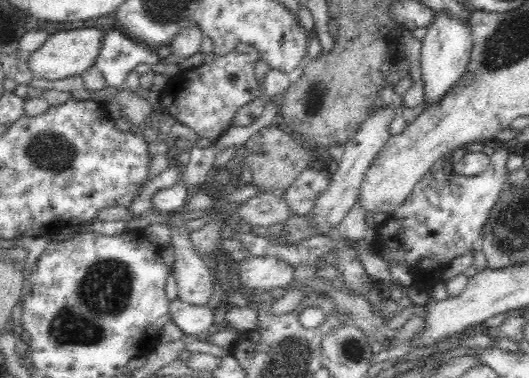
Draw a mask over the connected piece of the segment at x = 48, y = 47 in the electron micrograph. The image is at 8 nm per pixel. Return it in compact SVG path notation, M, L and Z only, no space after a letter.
M95 27L60 30L56 34L50 34L38 50L30 52L28 68L32 71L33 77L44 80L62 80L69 76L81 75L94 64L100 50L100 42L102 42L102 30Z

